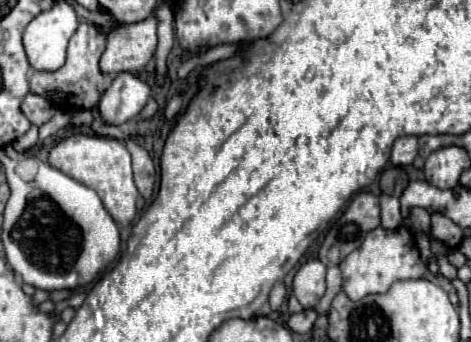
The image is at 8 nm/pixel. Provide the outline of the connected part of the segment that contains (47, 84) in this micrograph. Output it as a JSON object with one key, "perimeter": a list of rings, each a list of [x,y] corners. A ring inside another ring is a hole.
{"perimeter":[[[79,24],[67,46],[67,62],[55,72],[33,72],[29,92],[47,98],[55,108],[63,112],[91,110],[105,92],[105,76],[99,70],[99,58],[105,52],[105,44],[107,34],[103,30],[99,30],[95,24]]]}

